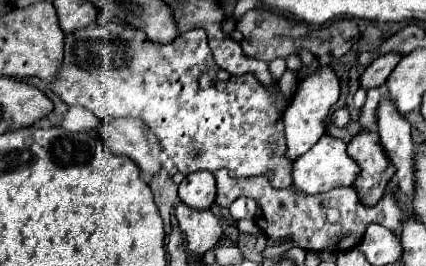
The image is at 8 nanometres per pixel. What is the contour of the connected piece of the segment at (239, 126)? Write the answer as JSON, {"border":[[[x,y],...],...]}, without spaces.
{"border":[[[117,22],[89,26],[75,34],[67,34],[63,70],[59,80],[51,82],[51,88],[65,104],[83,106],[101,120],[111,120],[117,116],[141,118],[159,138],[161,148],[173,160],[177,170],[185,176],[199,170],[215,172],[219,168],[227,168],[231,178],[249,178],[275,172],[271,180],[275,188],[291,186],[291,160],[285,156],[281,110],[275,108],[271,92],[263,90],[253,74],[233,76],[221,70],[213,60],[207,34],[201,28],[179,34],[175,42],[167,46],[153,44],[143,32]]]}

